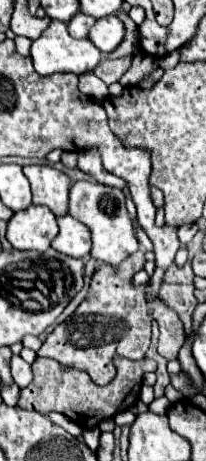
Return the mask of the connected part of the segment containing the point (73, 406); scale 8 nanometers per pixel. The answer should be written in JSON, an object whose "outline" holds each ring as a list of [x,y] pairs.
{"outline":[[[38,357],[34,361],[34,365],[32,365],[34,379],[32,379],[32,383],[28,387],[24,387],[20,391],[18,407],[22,407],[22,409],[34,409],[38,413],[60,411],[66,417],[70,417],[74,423],[78,423],[80,427],[84,427],[84,429],[96,427],[100,421],[104,421],[108,417],[114,417],[116,413],[132,407],[138,401],[140,385],[142,385],[142,375],[146,371],[154,371],[156,363],[152,359],[130,361],[130,359],[118,357],[116,367],[118,367],[118,375],[108,385],[100,387],[84,371],[62,367],[54,359]]]}

